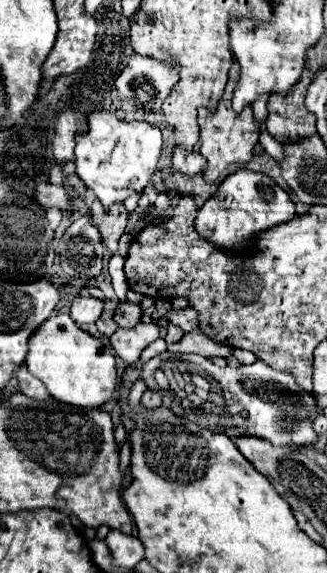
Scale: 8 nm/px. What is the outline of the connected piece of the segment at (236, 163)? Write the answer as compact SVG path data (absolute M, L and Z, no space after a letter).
M234 63L230 69L230 79L226 83L226 91L222 95L222 101L220 101L216 113L210 113L206 109L202 109L198 113L200 153L208 161L206 171L204 171L206 183L216 183L220 179L220 175L226 175L228 171L246 165L254 157L254 145L258 141L258 129L256 129L250 107L246 107L246 111L242 111L240 115L236 115L232 109L232 91L236 87L236 81L238 81L238 63Z

